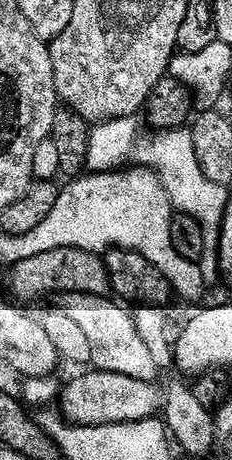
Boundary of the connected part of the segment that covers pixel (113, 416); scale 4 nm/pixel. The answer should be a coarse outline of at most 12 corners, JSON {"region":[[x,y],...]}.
{"region":[[91,370],[62,387],[72,426],[154,418],[165,394],[127,372]]}

